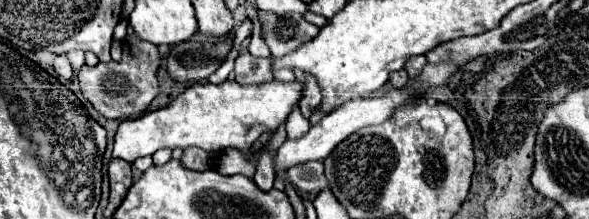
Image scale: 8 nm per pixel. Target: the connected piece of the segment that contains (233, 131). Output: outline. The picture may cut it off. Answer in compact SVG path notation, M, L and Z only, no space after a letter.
M224 80L222 84L194 84L188 86L168 106L146 112L138 118L124 120L114 136L114 158L134 162L142 156L152 156L160 148L188 148L196 146L206 152L222 152L226 148L240 150L246 158L256 162L254 182L260 190L268 192L274 184L274 150L254 150L254 144L264 132L274 134L280 124L286 122L294 106L300 102L304 84L294 82L260 82L238 84L236 80Z

